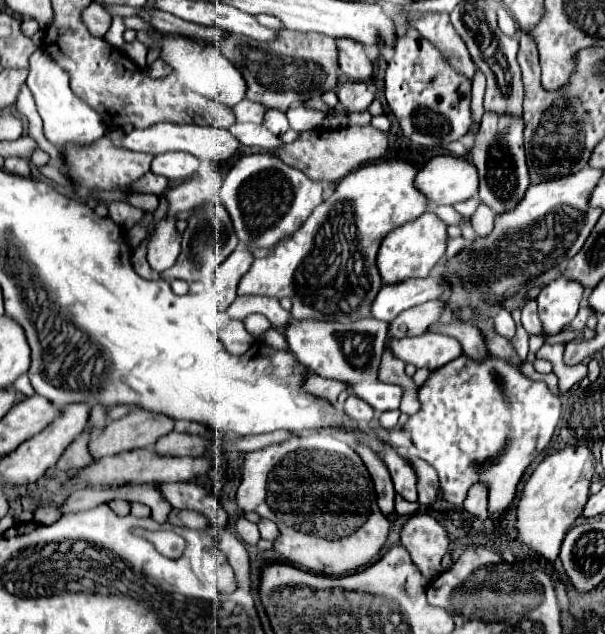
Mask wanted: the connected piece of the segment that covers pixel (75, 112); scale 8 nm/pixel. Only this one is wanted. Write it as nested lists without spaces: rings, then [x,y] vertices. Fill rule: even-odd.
[[[38,48],[30,56],[30,74],[26,80],[26,86],[30,88],[34,102],[38,106],[38,112],[44,120],[44,136],[54,146],[60,146],[60,148],[68,142],[90,144],[90,142],[102,138],[106,134],[108,126],[104,126],[100,114],[96,110],[92,110],[92,106],[82,102],[82,98],[78,98],[70,90],[70,78],[66,74],[66,70],[62,70],[62,66],[58,66],[54,62],[54,58],[50,58],[50,54],[44,54],[44,52],[46,52],[44,48]]]

